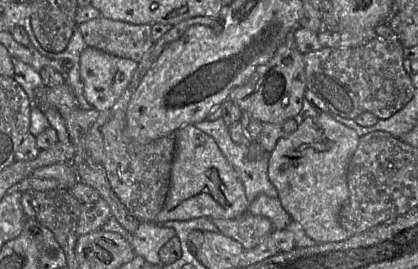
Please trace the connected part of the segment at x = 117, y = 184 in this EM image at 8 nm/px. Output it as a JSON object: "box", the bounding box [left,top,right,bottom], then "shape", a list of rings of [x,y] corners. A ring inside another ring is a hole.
{"box":[102,16,222,222],"shape":[[[197,16],[184,20],[165,33],[143,55],[138,62],[132,78],[121,96],[110,109],[108,120],[103,126],[104,158],[102,165],[106,170],[106,177],[123,205],[139,222],[155,222],[156,216],[162,210],[170,188],[172,163],[175,156],[175,134],[171,133],[147,144],[141,144],[125,136],[126,111],[130,99],[145,74],[156,62],[164,48],[183,36],[186,30],[193,25],[212,27],[215,32],[221,32],[222,16]]]}

